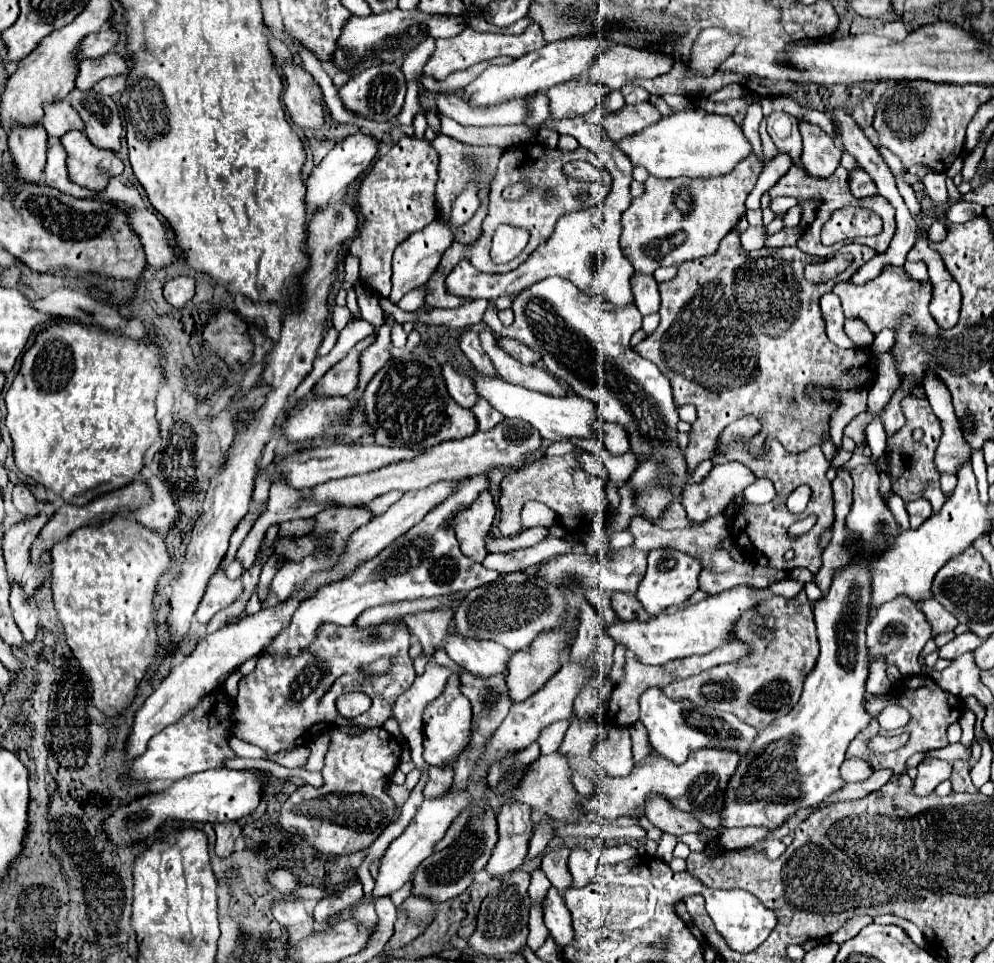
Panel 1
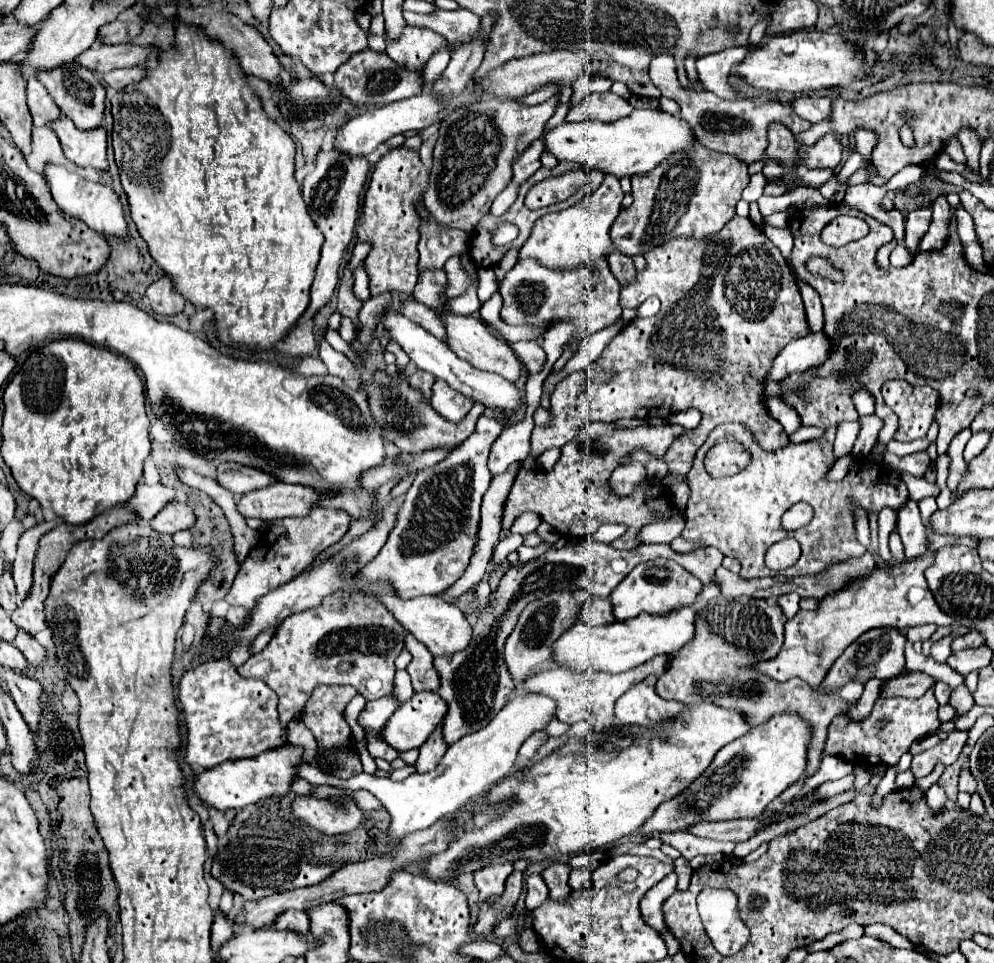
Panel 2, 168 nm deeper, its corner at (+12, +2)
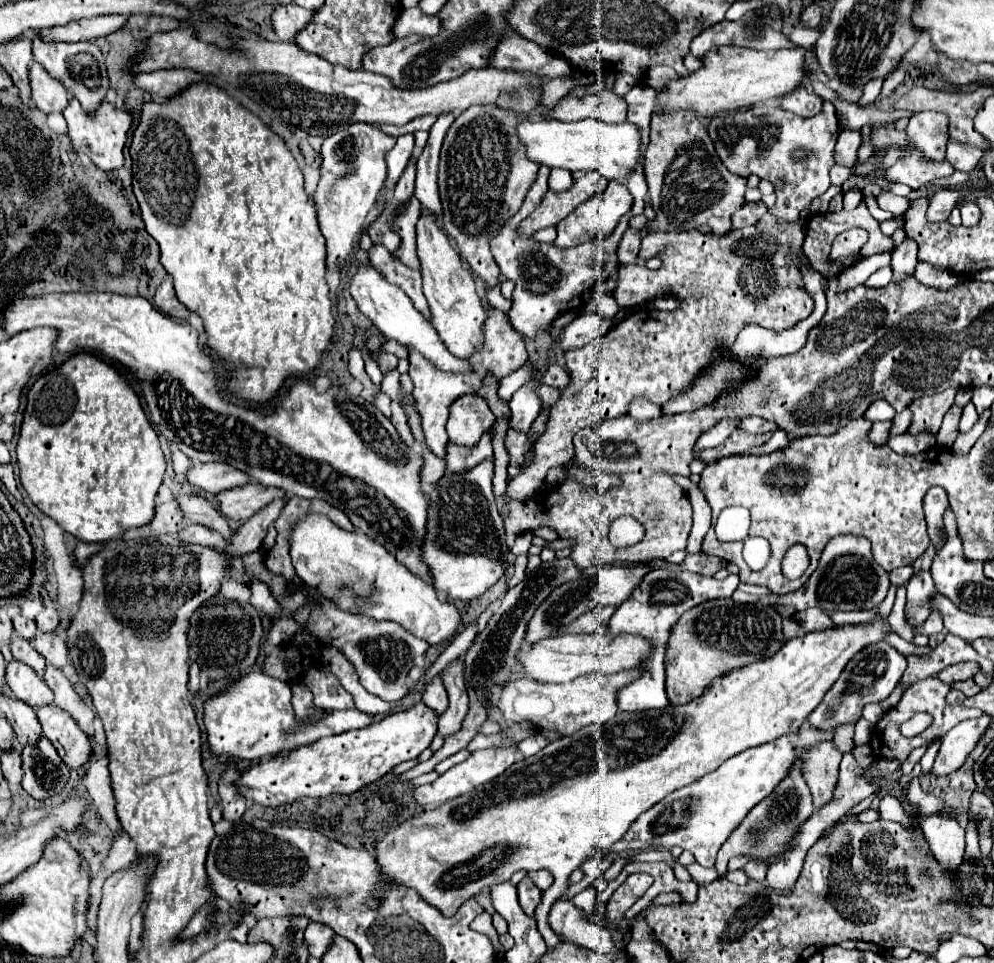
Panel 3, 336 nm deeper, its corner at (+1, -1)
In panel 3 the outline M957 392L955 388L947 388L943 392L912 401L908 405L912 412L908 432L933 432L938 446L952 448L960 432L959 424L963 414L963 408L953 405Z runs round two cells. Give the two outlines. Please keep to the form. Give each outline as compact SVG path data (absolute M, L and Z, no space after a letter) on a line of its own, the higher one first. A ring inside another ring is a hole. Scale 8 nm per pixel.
M947 388L943 392L933 394L930 396L923 396L916 401L912 401L908 405L912 412L912 423L908 432L912 434L919 434L919 432L939 431L941 422L945 413L949 411L955 401L958 390L955 388Z
M952 405L942 419L939 431L936 431L938 446L952 448L960 432L959 424L963 414L963 408L959 405Z

